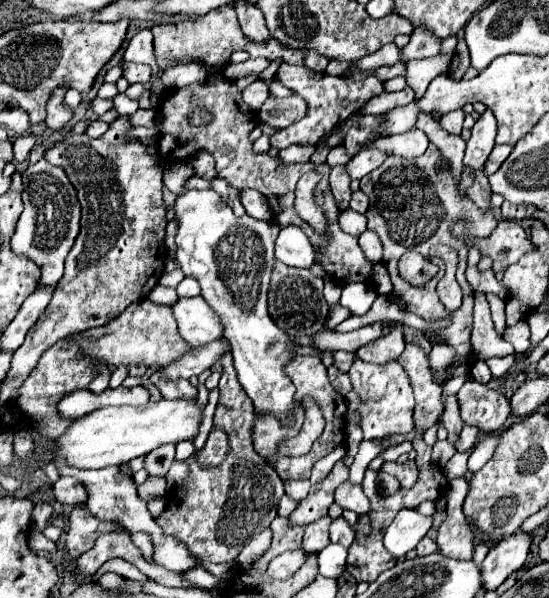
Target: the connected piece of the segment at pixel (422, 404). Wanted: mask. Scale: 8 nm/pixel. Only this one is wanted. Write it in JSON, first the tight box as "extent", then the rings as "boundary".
{"extent":[397,342,443,434],"boundary":[[[405,342],[405,352],[401,360],[397,360],[403,370],[409,376],[409,382],[415,392],[415,428],[421,430],[421,434],[439,422],[439,416],[443,414],[443,404],[439,398],[441,388],[433,382],[433,376],[427,366],[427,358],[419,358],[419,344]]]}

